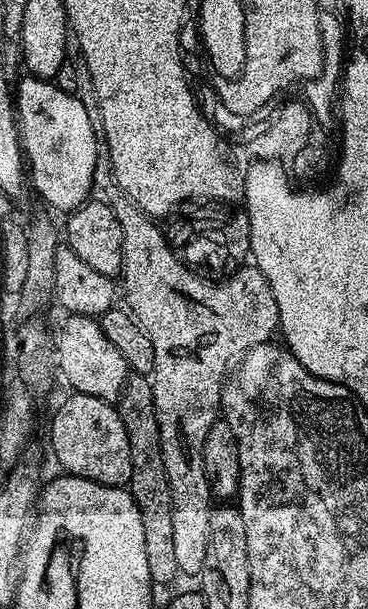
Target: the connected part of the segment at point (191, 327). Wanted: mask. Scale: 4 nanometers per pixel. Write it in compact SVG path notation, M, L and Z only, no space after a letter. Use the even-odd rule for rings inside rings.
M109 184L105 190L104 197L111 203L115 216L119 220L119 224L123 228L123 264L121 265L120 281L125 281L125 290L123 286L123 298L126 298L127 309L130 314L136 318L138 324L147 332L147 336L151 340L151 348L155 348L155 360L153 361L153 372L151 375L151 385L153 387L153 403L155 404L155 412L159 420L159 436L161 437L161 447L163 448L163 464L167 472L167 480L171 488L171 500L173 501L173 515L171 516L171 536L175 540L175 564L178 571L182 575L193 574L200 575L203 568L203 560L207 556L207 532L211 532L211 512L215 505L215 499L209 492L209 481L205 475L203 468L203 440L207 440L207 428L211 428L213 422L218 421L219 411L222 409L221 393L223 391L223 383L227 378L227 371L230 369L234 360L240 359L246 350L250 350L253 346L259 346L270 341L272 334L276 335L279 330L277 321L277 305L275 304L275 296L271 292L271 288L267 284L267 280L263 276L263 272L257 269L256 265L245 264L238 268L228 277L222 277L220 280L210 280L208 277L193 278L193 275L185 274L176 267L172 254L166 250L165 243L161 241L161 235L157 234L153 226L141 217L141 209L134 202L126 200L116 185Z

